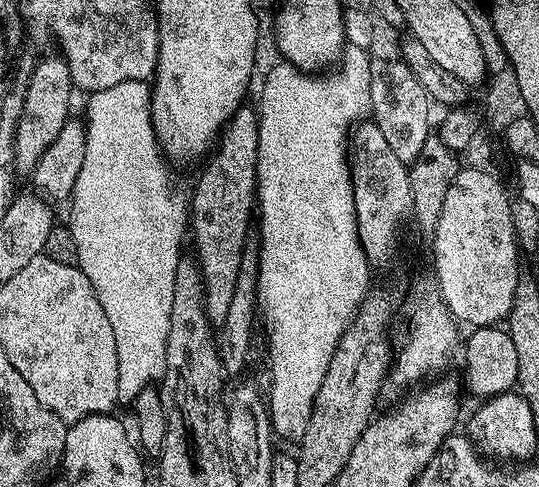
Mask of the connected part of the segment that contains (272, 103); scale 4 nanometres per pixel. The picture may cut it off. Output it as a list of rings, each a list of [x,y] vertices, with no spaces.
[[[344,46],[342,56],[334,69],[316,77],[306,71],[299,71],[286,61],[279,64],[263,79],[263,88],[259,91],[259,148],[257,149],[257,165],[255,166],[255,182],[257,184],[257,232],[260,237],[259,276],[257,277],[256,301],[257,315],[263,321],[263,331],[267,334],[267,363],[271,366],[271,397],[269,410],[271,430],[281,440],[298,441],[303,438],[309,425],[311,406],[317,397],[317,389],[321,389],[321,381],[325,381],[325,369],[329,369],[329,361],[333,361],[333,353],[337,349],[339,339],[343,336],[355,312],[369,293],[367,282],[373,274],[359,240],[357,229],[357,213],[353,205],[353,189],[351,188],[351,165],[349,162],[349,136],[353,128],[364,122],[371,115],[371,64],[372,56],[364,48]]]

